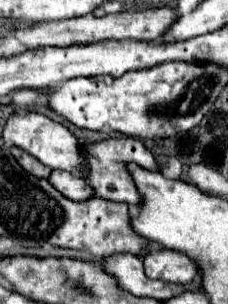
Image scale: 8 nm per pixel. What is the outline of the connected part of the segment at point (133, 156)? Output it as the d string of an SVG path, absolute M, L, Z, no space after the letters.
M122 137L122 139L106 139L102 143L94 143L90 145L90 177L86 181L94 187L98 197L108 199L108 201L122 201L122 203L138 207L142 203L142 197L134 185L134 179L130 177L128 163L136 163L142 169L158 171L158 163L154 155L138 139Z

